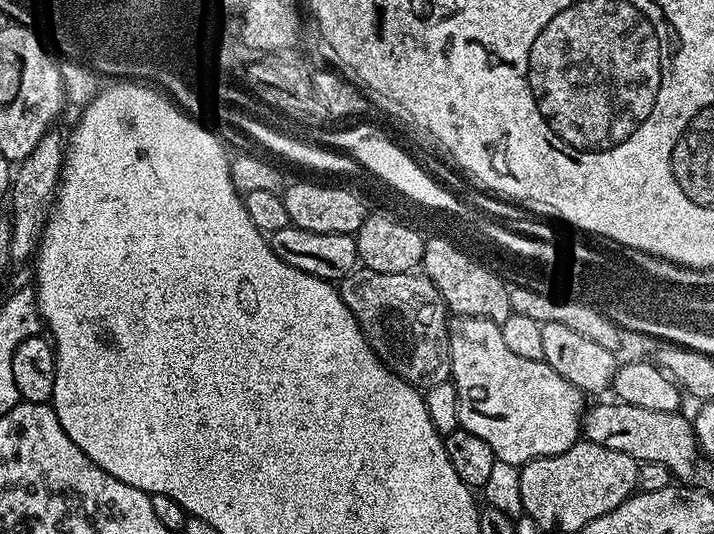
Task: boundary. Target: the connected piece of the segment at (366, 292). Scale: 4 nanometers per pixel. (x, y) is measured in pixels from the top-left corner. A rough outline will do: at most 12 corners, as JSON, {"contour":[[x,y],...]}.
{"contour":[[419,271],[339,281],[381,364],[450,379],[450,313]]}

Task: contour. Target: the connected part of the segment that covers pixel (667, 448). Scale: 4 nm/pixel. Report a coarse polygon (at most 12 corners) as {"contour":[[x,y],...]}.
{"contour":[[619,402],[587,409],[583,439],[696,476],[692,420]]}

